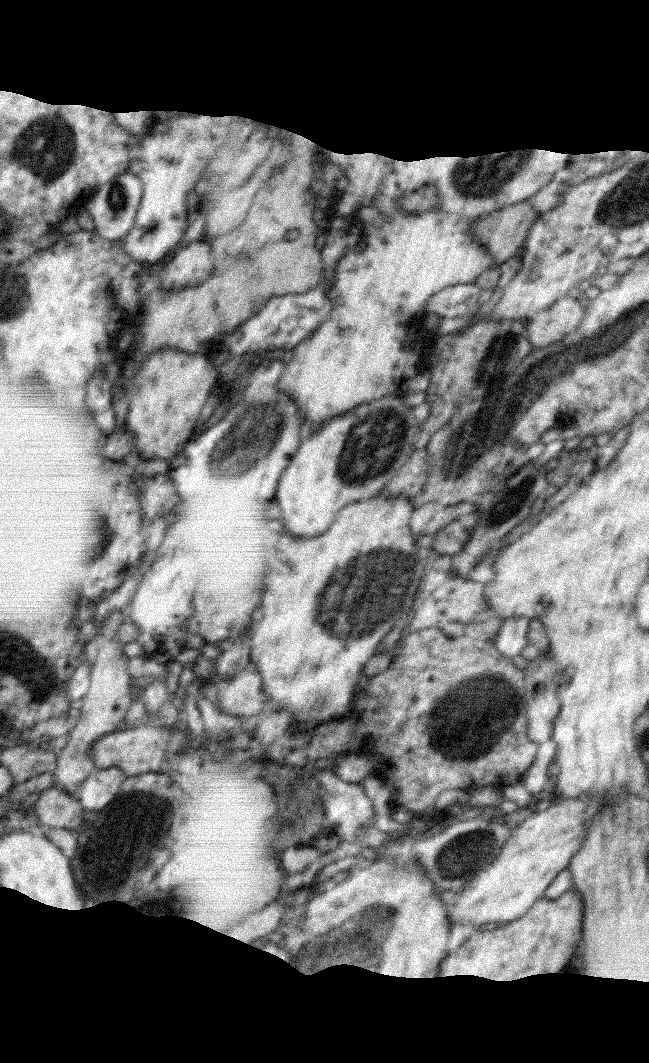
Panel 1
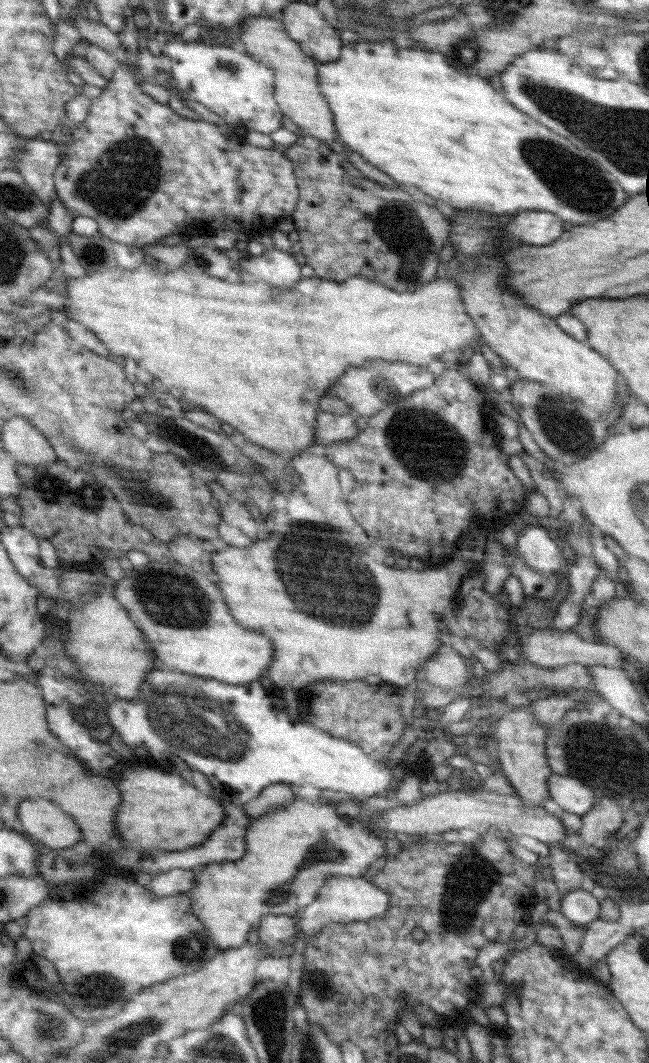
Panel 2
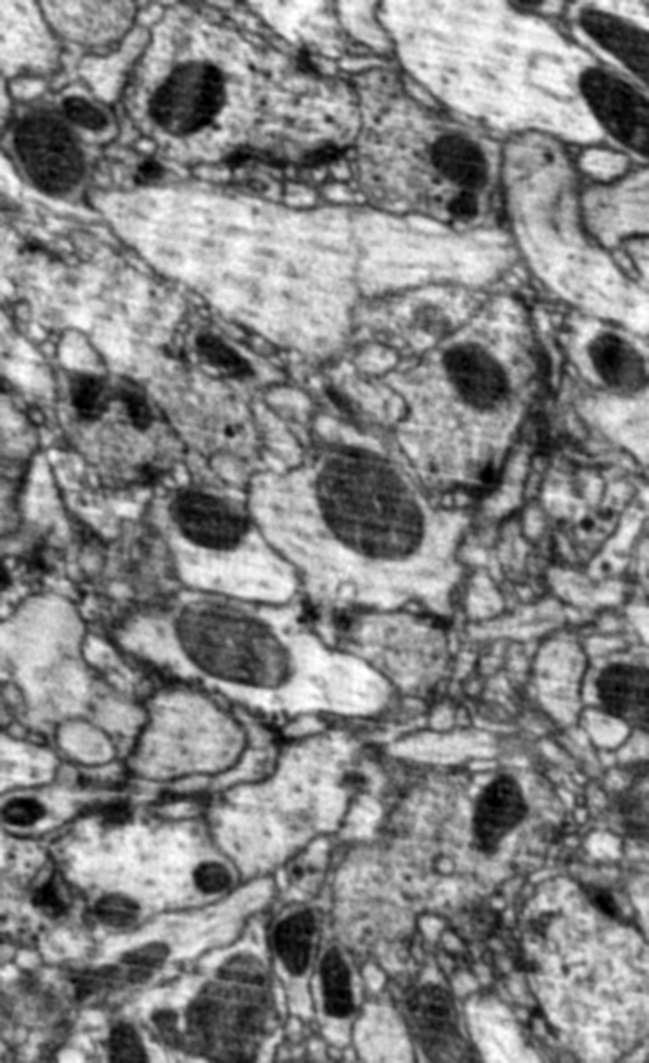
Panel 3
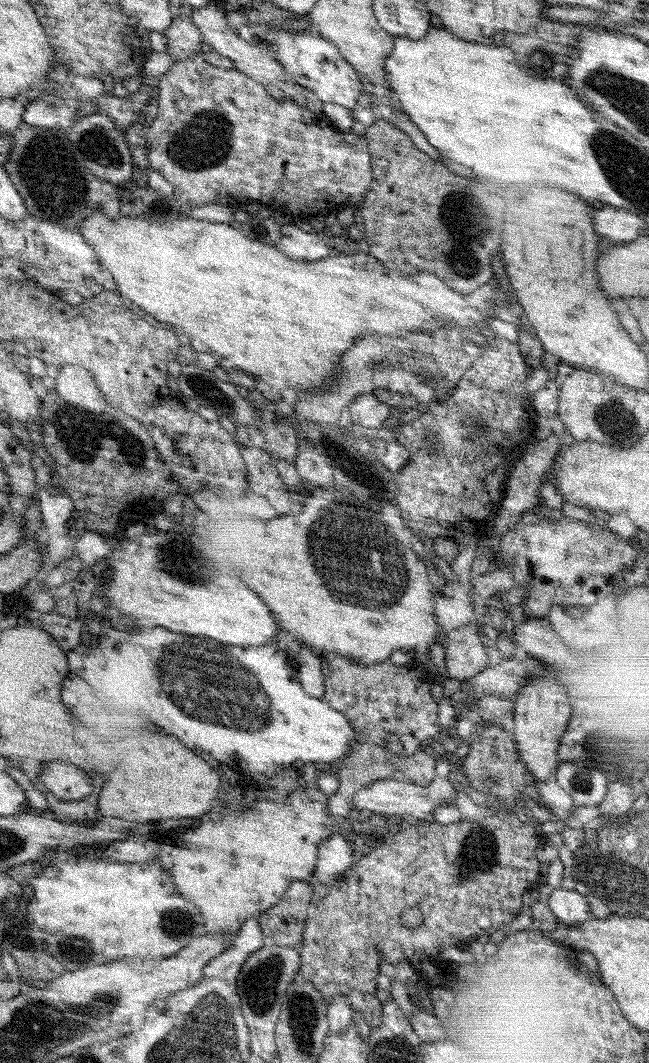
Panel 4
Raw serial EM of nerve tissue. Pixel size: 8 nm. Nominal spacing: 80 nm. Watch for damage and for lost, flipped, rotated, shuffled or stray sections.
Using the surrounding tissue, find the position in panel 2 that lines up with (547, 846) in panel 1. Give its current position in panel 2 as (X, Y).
(541, 349)

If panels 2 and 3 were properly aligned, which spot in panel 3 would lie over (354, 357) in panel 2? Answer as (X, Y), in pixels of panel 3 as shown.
(409, 287)

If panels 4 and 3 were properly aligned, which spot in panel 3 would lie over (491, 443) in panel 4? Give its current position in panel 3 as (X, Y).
(494, 386)

